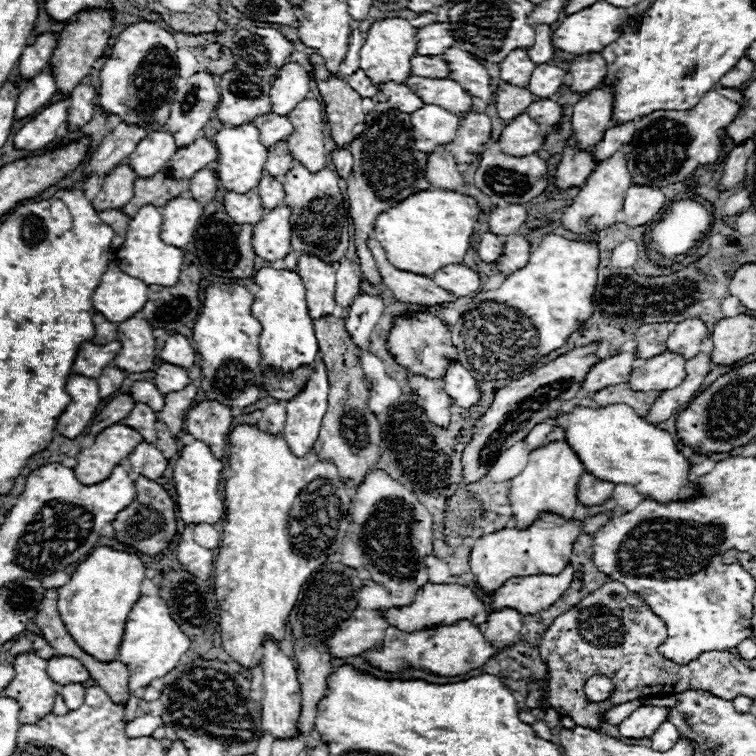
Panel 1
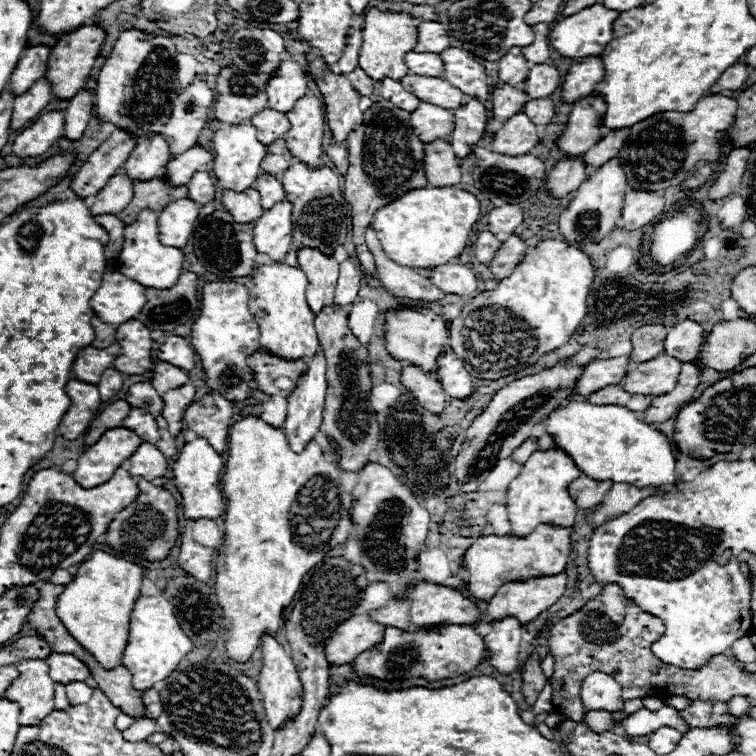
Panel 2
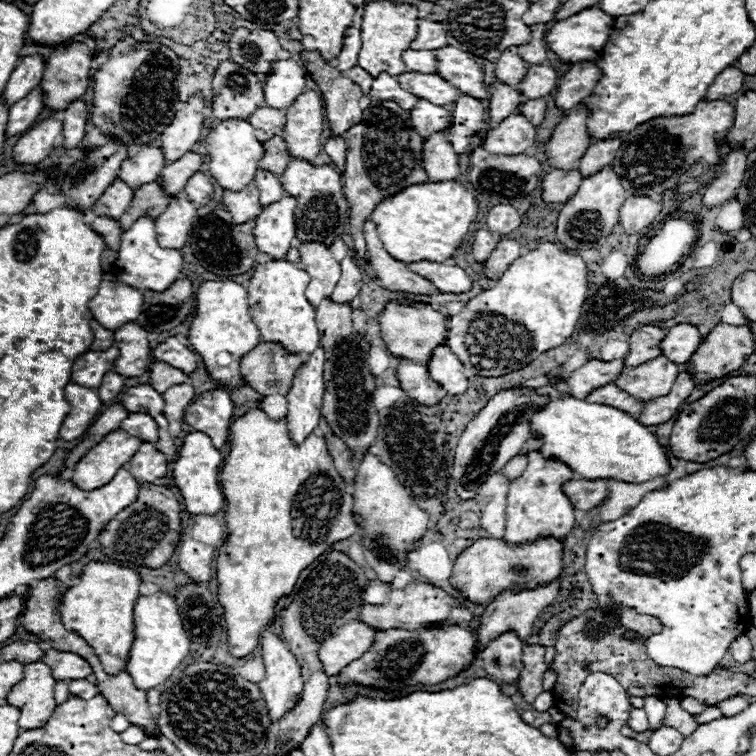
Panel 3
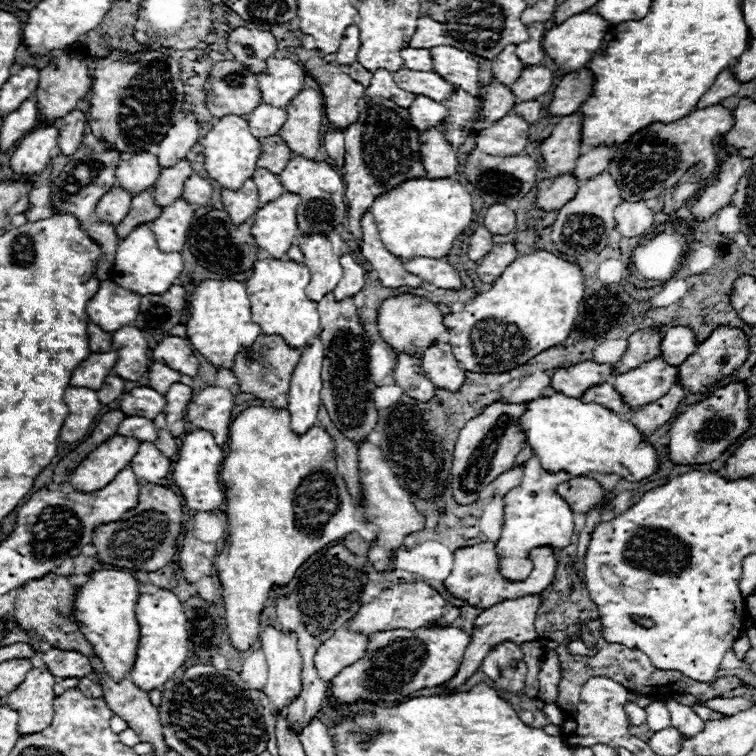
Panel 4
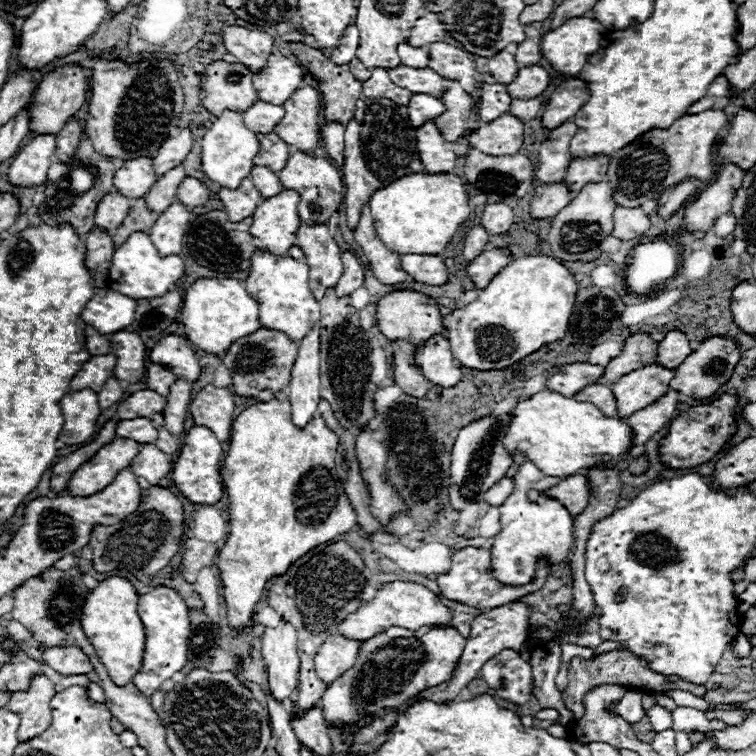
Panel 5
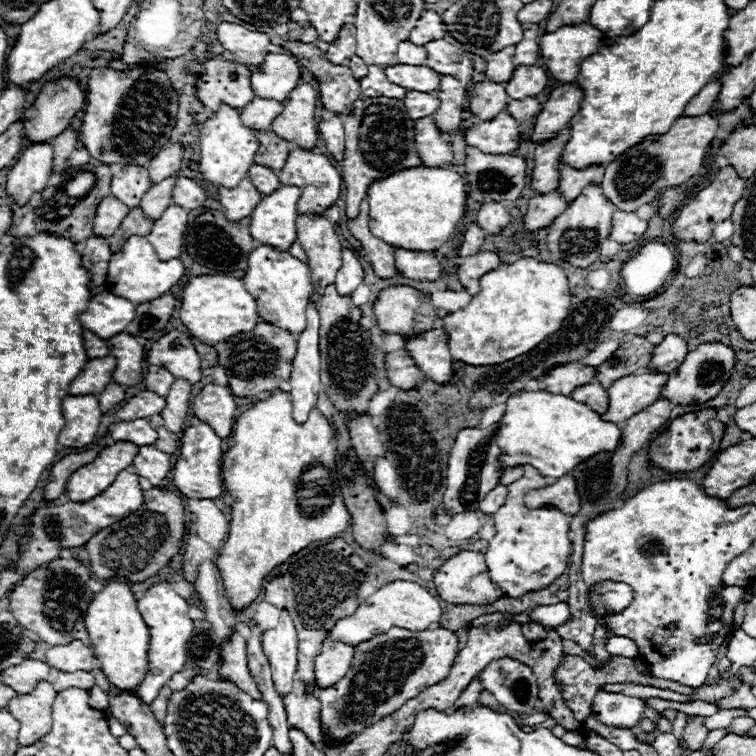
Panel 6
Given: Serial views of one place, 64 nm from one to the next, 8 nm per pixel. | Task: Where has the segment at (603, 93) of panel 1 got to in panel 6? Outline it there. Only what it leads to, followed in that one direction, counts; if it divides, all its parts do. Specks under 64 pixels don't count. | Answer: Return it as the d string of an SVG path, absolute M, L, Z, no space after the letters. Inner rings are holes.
M570 126L562 128L562 132L556 134L556 138L542 142L534 152L534 168L530 174L530 186L536 192L550 192L556 190L560 182L560 170L562 170L562 152L572 136Z

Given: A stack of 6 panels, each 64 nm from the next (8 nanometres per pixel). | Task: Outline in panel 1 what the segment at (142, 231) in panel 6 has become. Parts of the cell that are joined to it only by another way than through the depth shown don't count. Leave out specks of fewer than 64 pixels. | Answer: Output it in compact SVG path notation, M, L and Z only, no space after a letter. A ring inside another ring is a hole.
M166 170L154 174L152 178L136 178L134 182L134 196L132 200L122 208L128 216L136 216L136 212L144 204L154 204L154 206L164 206L168 200L180 196L182 192L188 190L190 180L176 180L172 178Z

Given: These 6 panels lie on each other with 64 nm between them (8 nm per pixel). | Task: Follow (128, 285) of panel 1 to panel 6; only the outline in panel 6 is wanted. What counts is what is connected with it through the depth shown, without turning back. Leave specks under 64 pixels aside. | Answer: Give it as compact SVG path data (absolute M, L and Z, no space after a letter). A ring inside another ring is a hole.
M104 290L88 302L88 308L80 314L80 322L86 330L108 340L126 330L126 326L134 320L134 308L136 306L130 300Z

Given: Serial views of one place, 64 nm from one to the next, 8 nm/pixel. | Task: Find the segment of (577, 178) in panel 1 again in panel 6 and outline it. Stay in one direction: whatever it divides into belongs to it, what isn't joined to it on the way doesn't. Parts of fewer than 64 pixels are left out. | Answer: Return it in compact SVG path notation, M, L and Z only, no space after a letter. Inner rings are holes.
M552 190L548 194L536 194L534 198L530 198L528 204L528 212L524 218L524 228L526 230L538 230L538 228L546 228L552 224L552 220L564 212L564 208L568 206L568 202L560 196L558 190Z

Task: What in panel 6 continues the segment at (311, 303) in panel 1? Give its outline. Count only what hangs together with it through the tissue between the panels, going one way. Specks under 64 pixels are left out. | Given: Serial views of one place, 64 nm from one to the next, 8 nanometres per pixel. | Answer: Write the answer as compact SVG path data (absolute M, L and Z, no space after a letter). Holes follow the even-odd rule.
M298 216L296 228L296 242L304 248L308 256L314 292L322 296L326 286L334 284L336 274L342 266L342 244L332 224L324 216Z

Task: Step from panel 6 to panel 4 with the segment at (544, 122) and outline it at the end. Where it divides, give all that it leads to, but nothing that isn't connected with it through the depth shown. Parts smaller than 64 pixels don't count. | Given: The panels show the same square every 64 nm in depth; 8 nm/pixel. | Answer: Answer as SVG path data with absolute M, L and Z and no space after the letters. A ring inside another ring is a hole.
M586 66L566 74L554 90L550 112L556 116L572 114L586 102L586 98L592 94L592 88L594 88L594 74Z

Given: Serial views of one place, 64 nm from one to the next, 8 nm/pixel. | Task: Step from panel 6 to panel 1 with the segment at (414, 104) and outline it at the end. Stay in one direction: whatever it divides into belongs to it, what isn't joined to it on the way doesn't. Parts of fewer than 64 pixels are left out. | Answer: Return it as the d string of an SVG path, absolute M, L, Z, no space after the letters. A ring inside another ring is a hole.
M424 104L420 110L412 112L412 128L416 138L416 148L420 152L432 154L438 146L448 146L458 128L460 118L440 106Z

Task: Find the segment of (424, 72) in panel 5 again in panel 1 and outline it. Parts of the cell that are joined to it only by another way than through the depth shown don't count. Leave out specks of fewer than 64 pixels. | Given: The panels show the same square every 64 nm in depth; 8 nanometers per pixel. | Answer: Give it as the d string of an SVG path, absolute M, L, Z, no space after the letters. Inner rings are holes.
M410 76L408 84L426 104L436 104L450 110L456 116L466 116L472 108L472 96L450 78L420 78Z

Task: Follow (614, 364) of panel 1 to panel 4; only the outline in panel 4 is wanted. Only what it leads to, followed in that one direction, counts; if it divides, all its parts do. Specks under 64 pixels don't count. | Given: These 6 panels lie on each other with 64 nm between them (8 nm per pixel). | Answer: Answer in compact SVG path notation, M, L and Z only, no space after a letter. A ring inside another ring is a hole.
M592 360L580 362L570 368L560 368L552 376L552 388L572 398L580 398L588 388L608 382L612 370L612 364L596 364Z

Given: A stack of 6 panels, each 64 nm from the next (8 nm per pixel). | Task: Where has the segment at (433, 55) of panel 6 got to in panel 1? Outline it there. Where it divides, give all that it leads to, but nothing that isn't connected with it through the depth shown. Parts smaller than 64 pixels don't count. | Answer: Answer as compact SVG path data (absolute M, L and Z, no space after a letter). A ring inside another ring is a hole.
M452 46L442 56L444 60L448 60L448 66L452 68L452 80L456 80L462 88L468 88L472 96L488 100L488 104L494 102L494 88L490 84L490 76L486 68L470 52Z

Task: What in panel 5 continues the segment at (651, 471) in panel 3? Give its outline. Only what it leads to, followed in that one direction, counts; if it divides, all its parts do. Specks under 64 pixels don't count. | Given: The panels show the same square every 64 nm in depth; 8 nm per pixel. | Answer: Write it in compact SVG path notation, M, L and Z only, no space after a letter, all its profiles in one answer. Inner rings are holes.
M538 392L530 400L520 402L514 408L514 418L504 438L504 446L516 454L528 454L544 474L568 476L582 468L604 464L608 468L628 470L632 476L642 474L648 468L648 456L632 456L632 428L618 418L604 416L600 408L590 402L578 402L558 392Z

